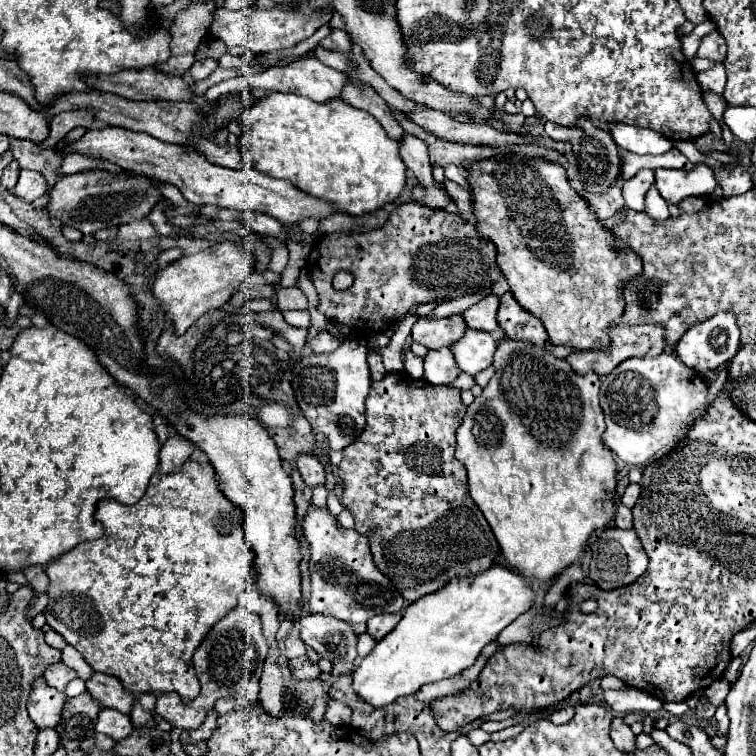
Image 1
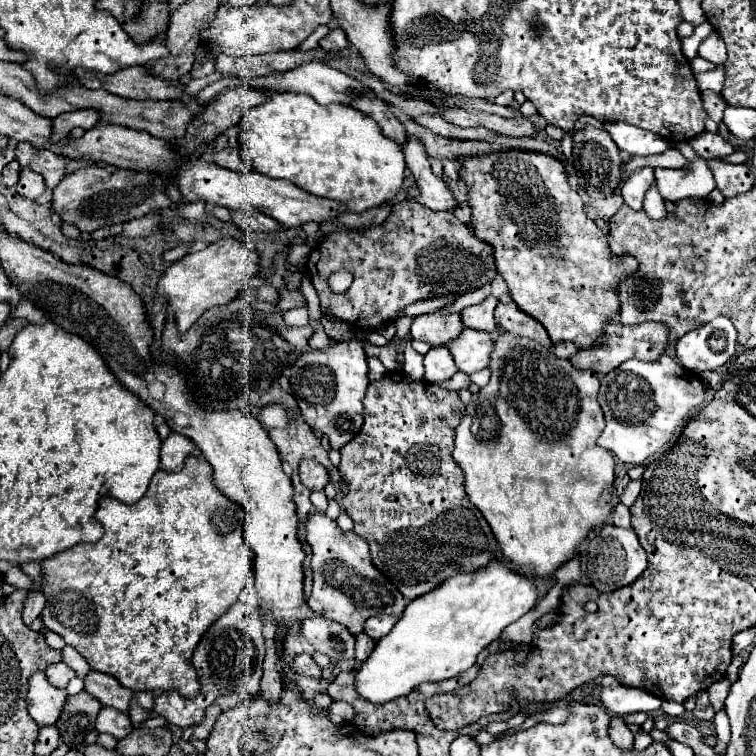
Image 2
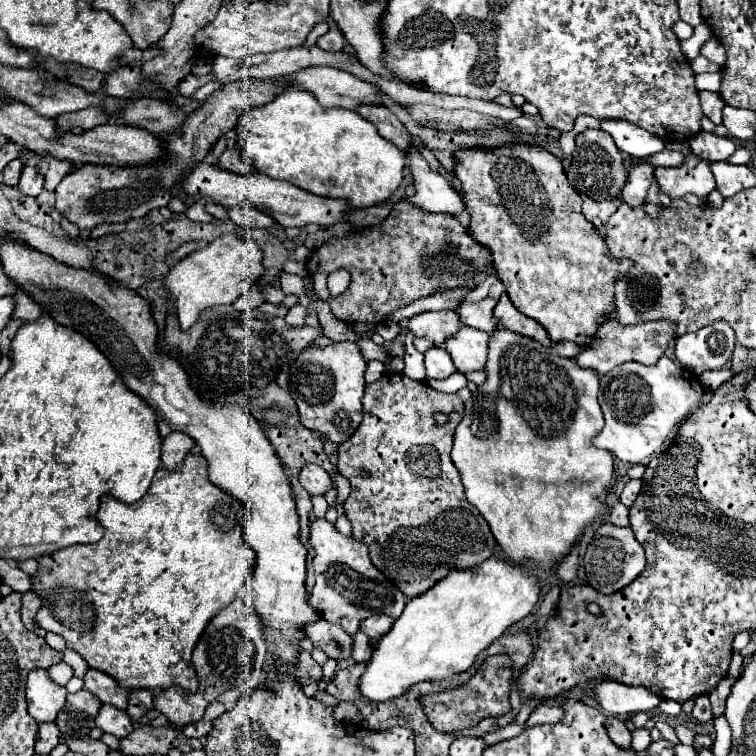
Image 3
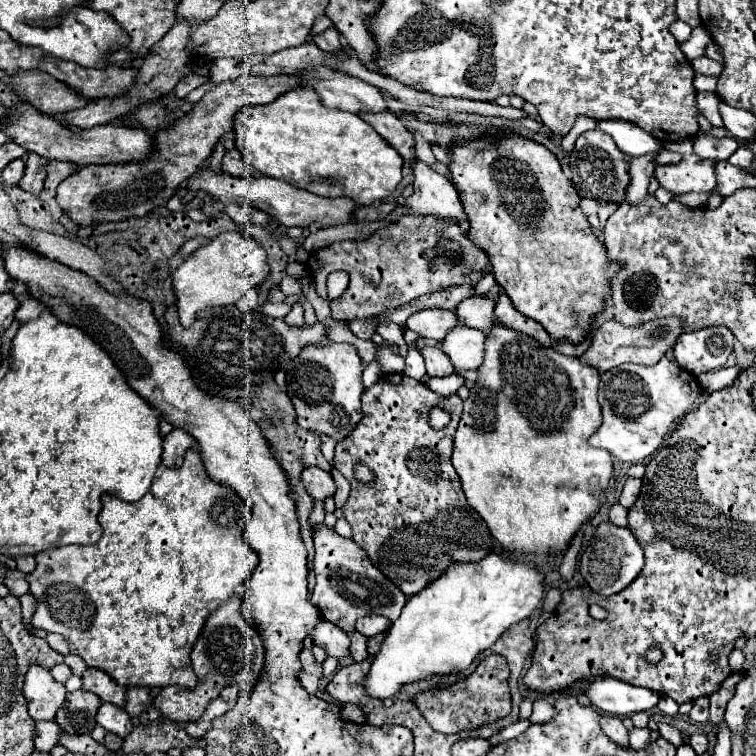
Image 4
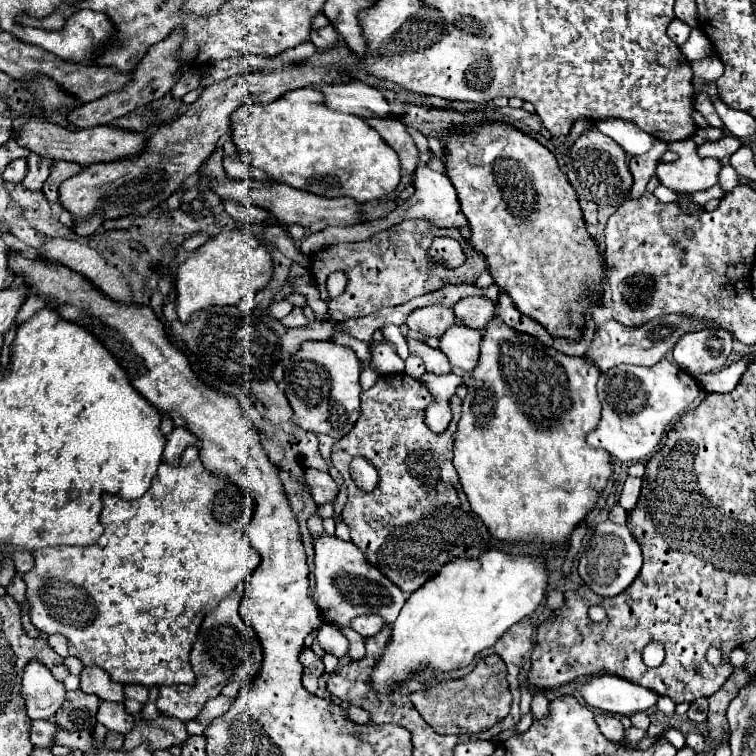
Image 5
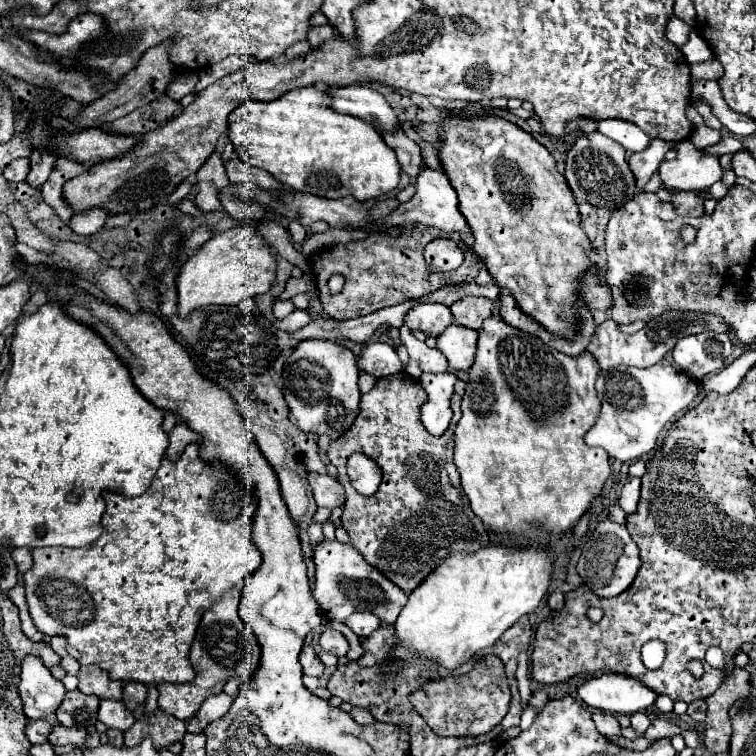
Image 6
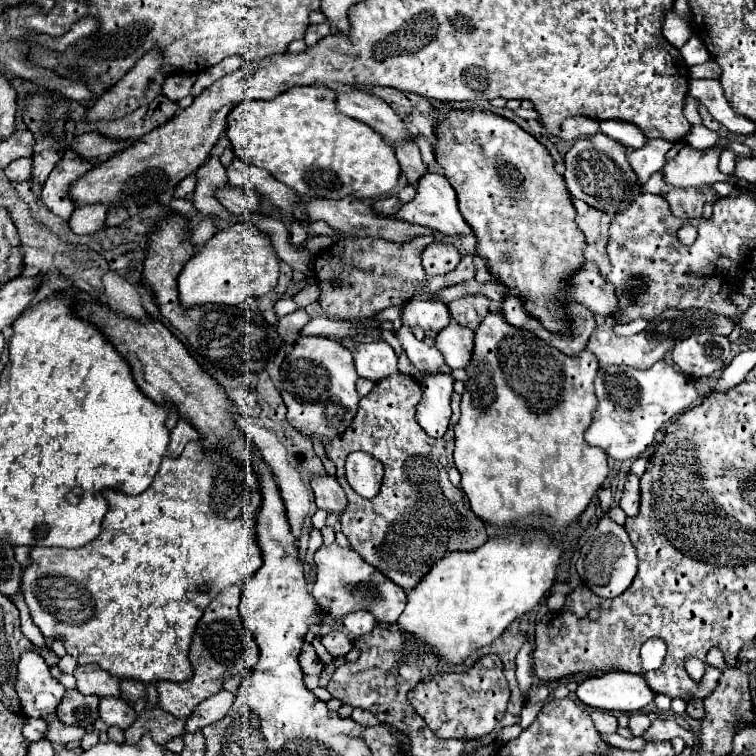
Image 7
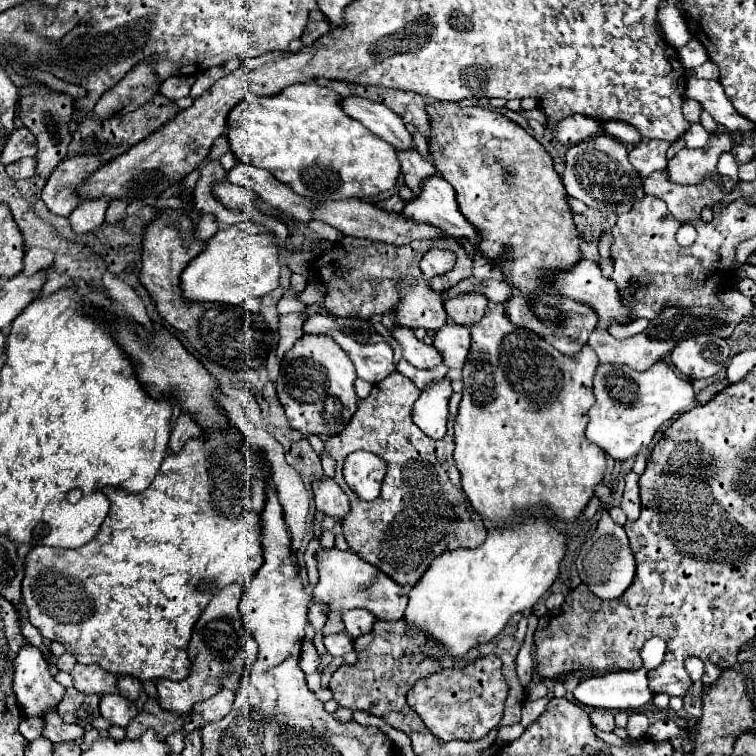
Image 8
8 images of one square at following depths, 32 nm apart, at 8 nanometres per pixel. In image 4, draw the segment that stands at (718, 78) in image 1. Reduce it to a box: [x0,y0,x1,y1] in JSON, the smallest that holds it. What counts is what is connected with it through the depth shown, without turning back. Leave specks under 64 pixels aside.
[693,75,718,92]

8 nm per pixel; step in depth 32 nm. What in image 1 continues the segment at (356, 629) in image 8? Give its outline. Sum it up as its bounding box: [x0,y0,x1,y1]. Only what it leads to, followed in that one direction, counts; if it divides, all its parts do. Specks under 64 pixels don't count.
[366,614,402,640]

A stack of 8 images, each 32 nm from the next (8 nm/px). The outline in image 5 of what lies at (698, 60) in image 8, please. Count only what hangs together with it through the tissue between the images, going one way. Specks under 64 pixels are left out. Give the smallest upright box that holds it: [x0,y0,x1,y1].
[680,28,711,63]

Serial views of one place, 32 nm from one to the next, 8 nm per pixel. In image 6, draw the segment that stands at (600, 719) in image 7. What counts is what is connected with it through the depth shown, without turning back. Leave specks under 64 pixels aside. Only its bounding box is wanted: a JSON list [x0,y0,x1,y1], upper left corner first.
[592,710,620,736]

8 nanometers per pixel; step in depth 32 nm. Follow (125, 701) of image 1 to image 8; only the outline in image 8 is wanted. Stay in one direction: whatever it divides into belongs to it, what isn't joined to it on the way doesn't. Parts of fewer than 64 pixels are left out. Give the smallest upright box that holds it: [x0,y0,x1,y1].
[70,664,118,696]

